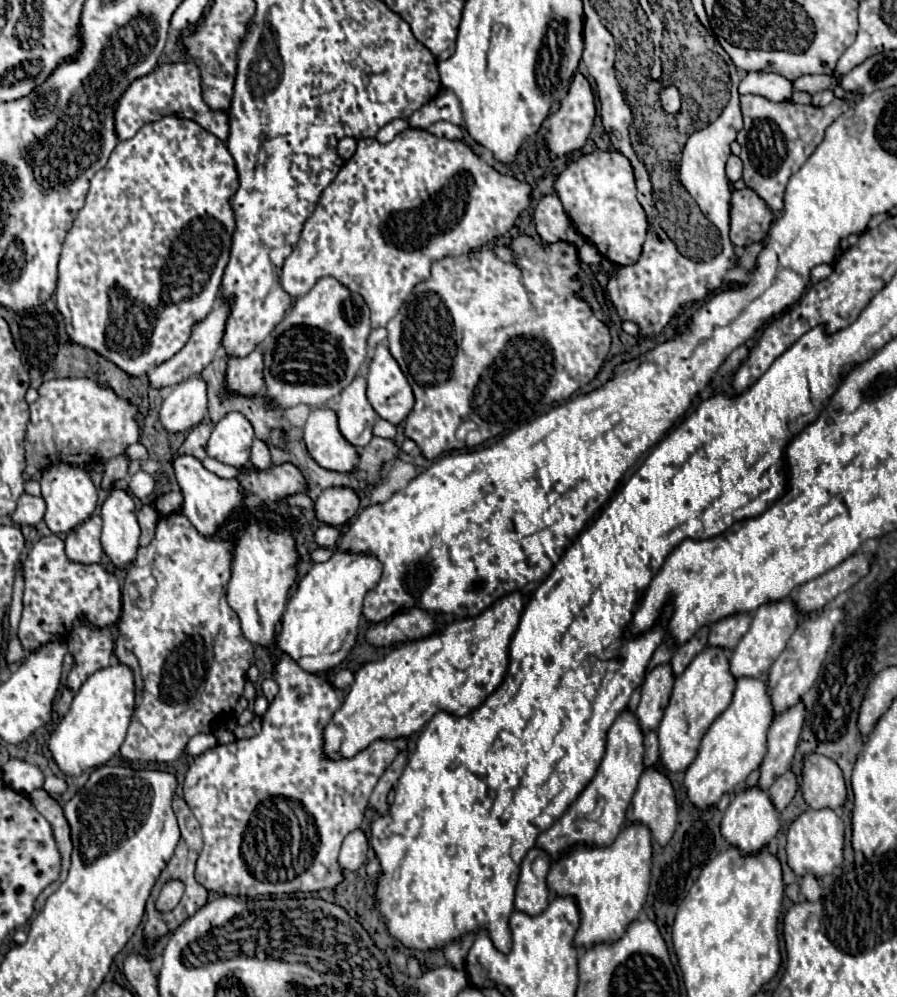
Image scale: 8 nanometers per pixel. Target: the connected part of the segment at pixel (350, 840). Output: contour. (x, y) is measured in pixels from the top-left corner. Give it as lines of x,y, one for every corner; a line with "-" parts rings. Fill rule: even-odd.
354,830
342,842
338,864
342,866
344,872
356,872
366,862
366,854
368,854
368,838
364,836
362,830

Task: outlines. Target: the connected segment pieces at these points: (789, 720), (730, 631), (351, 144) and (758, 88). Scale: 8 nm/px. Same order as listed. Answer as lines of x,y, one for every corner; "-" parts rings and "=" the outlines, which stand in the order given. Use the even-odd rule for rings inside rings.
802,702
774,718
768,730
768,752
760,766
758,788
768,790
782,776
794,758
796,744
802,732
=
738,614
738,616
730,616
726,620
712,624
710,634
708,634
708,646
722,648
726,652
734,650
740,638
748,632
750,622
752,618
748,614
=
342,138
338,142
338,156
342,160
348,160
356,152
356,140
354,138
=
750,72
740,82
740,94
758,94
772,102
790,100
794,86
788,78
772,72

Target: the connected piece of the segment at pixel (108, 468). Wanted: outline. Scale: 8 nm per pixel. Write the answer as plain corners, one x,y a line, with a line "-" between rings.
116,456
110,458
104,466
104,474
102,474
102,488
110,490
118,480
122,480
128,472
128,458
126,456

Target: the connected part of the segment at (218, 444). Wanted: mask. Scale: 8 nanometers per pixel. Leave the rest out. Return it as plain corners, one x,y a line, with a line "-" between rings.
230,412
214,426
206,446
206,454
222,464
246,468
250,460
252,440
254,430
250,422
242,414

